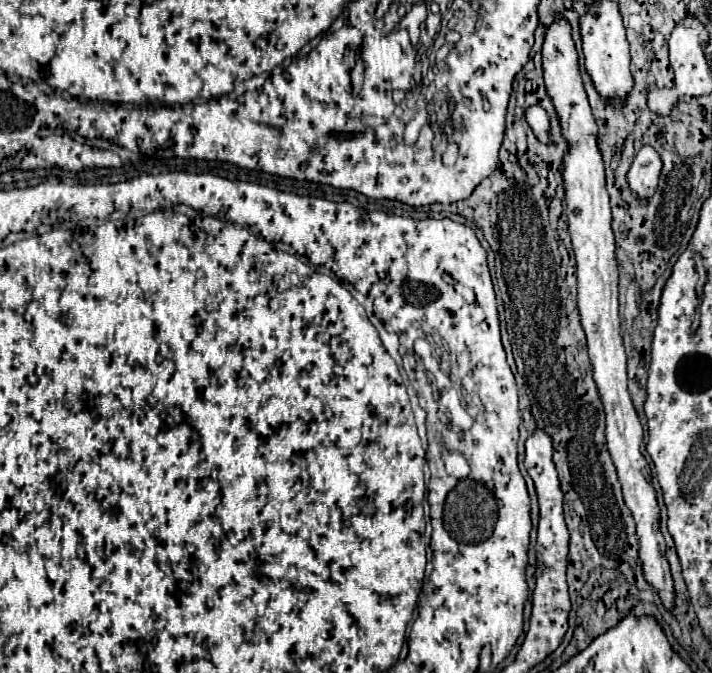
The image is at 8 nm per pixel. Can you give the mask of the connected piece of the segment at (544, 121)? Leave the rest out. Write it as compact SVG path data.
M531 105L531 107L525 111L525 117L527 117L527 123L529 123L529 127L533 129L535 137L537 137L541 143L543 143L545 139L551 143L551 135L549 135L551 125L549 125L549 115L547 115L547 111L545 111L541 105Z

